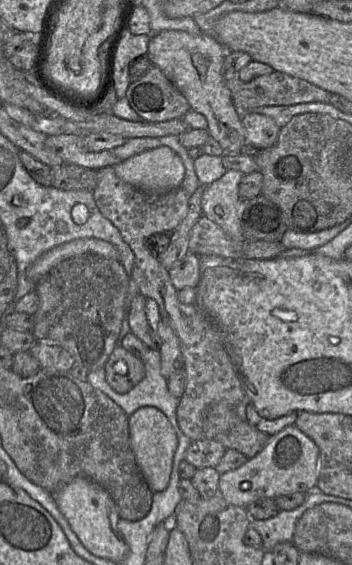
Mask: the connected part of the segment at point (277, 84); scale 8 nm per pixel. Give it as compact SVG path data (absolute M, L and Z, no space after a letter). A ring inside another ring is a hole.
M274 70L268 75L240 83L232 100L236 110L242 115L265 106L330 103L331 94L303 79Z

